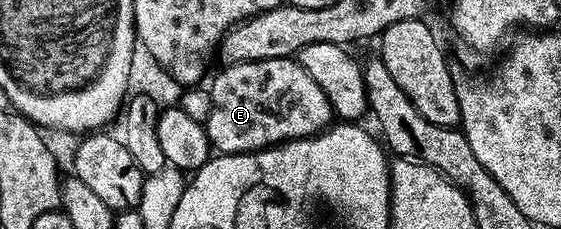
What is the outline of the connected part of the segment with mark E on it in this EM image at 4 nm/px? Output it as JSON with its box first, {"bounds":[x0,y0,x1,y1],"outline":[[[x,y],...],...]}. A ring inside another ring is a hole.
{"bounds":[206,59,333,153],"outline":[[[295,59],[251,60],[219,70],[210,83],[212,109],[206,122],[208,143],[217,153],[263,152],[289,140],[307,140],[333,123],[328,95]]]}

